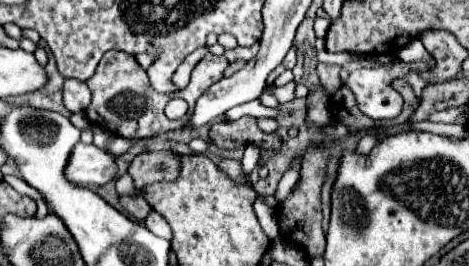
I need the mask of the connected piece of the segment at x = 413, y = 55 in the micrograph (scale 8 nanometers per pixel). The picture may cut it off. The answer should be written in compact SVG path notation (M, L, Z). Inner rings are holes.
M414 39L398 51L398 57L403 62L424 61L430 69L435 67L435 59L423 46L419 39Z

